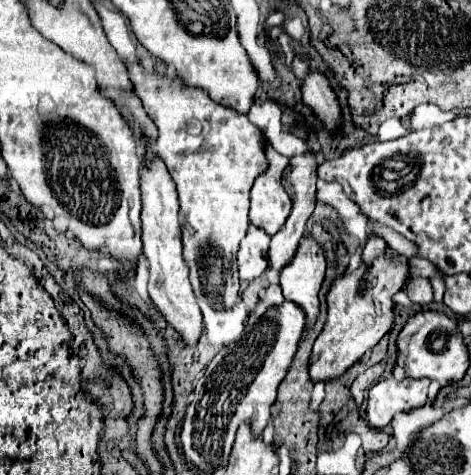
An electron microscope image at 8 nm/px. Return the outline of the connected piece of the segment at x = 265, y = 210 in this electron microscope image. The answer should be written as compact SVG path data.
M263 138L263 150L269 162L267 172L257 176L251 188L251 210L249 220L267 230L269 234L279 232L291 212L291 198L281 184L283 170L289 164L287 156L281 156L267 138Z

